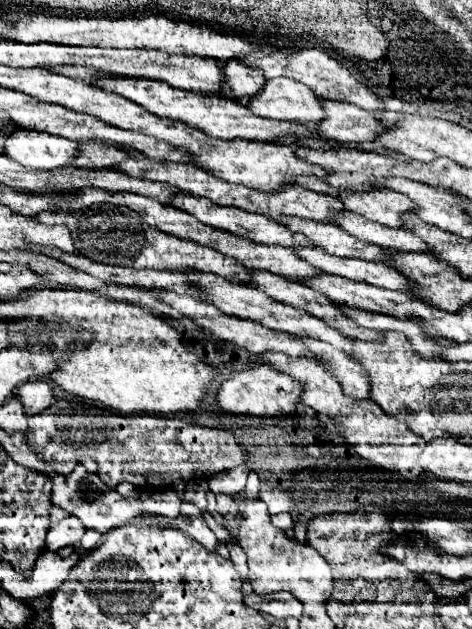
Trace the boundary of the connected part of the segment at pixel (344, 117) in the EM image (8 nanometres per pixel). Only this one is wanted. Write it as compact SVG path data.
M322 101L326 109L326 121L316 127L322 131L322 137L330 137L330 141L338 143L372 143L378 135L382 135L388 127L382 125L372 113L358 109L354 105Z

